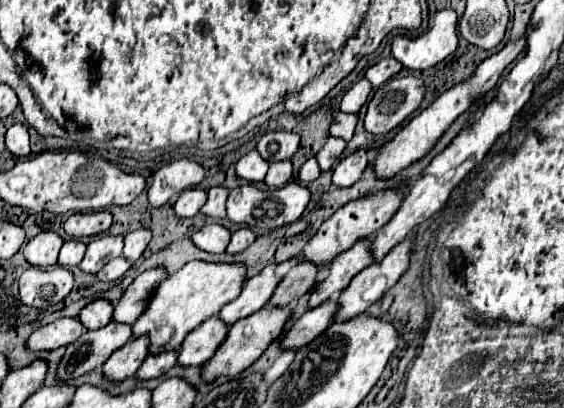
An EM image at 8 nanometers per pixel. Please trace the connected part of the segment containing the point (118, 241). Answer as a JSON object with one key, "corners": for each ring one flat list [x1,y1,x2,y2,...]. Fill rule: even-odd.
{"corners":[[122,236,94,238,88,244,84,260,80,262,80,270,86,274,96,274,98,270,102,270,102,266,106,266,106,262,110,262,110,258,122,256,122,240]]}

